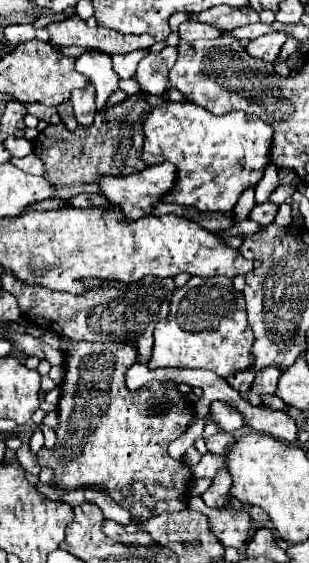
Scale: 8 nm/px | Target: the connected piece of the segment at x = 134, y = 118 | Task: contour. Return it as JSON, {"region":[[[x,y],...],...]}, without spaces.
{"region":[[[130,95],[124,103],[108,107],[104,113],[98,113],[92,127],[78,127],[76,131],[68,131],[62,123],[48,125],[44,131],[56,131],[56,135],[38,133],[36,139],[32,139],[34,153],[42,159],[48,175],[56,177],[56,183],[62,185],[62,193],[58,197],[68,199],[80,193],[100,193],[98,189],[98,177],[104,175],[132,175],[146,165],[140,159],[142,151],[142,129],[140,129],[140,117],[146,115],[152,107],[138,95]]]}

